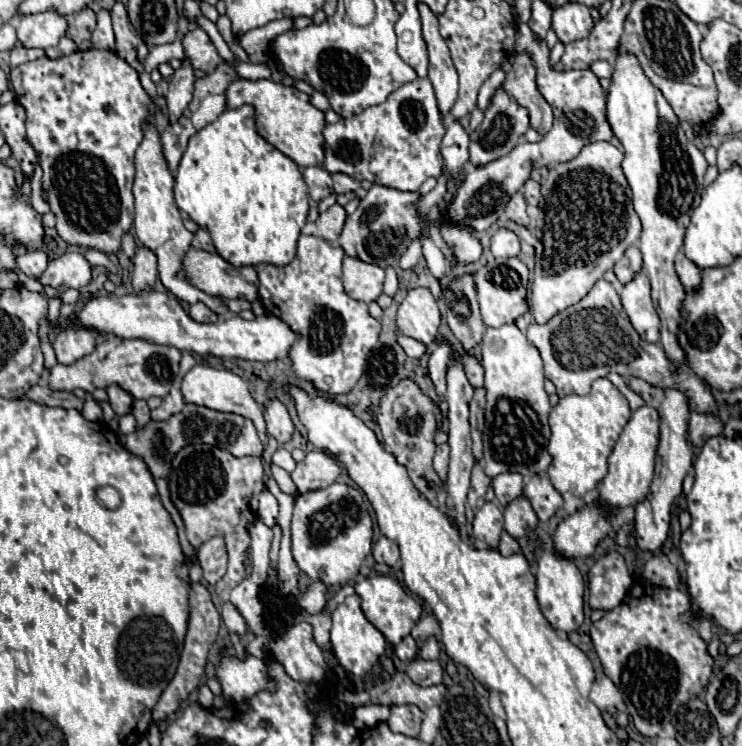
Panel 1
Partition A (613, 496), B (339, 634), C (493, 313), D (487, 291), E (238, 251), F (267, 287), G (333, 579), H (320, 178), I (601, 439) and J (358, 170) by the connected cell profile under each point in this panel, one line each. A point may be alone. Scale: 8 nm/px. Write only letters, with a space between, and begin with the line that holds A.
A
B
C D
E
F
G
H
I
J

